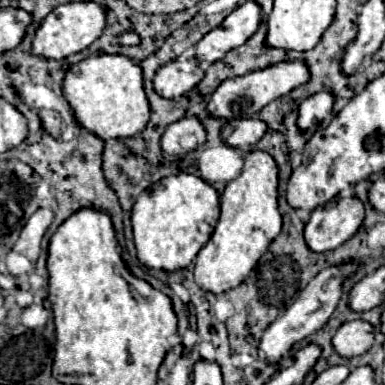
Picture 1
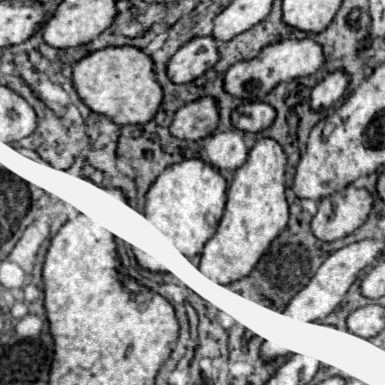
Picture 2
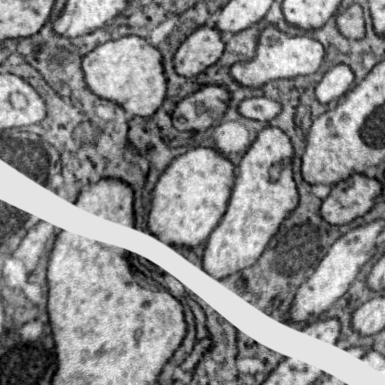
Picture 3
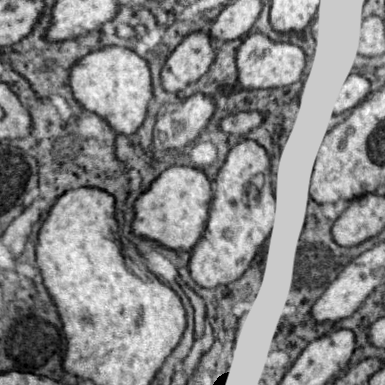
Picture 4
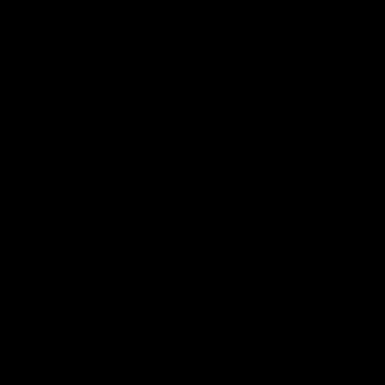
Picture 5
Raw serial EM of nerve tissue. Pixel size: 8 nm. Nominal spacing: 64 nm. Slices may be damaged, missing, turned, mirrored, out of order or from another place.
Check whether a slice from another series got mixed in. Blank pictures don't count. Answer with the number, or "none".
none

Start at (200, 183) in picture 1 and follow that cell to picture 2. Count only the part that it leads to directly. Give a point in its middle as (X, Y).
(185, 207)

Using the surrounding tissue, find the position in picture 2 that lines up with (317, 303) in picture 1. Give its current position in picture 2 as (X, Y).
(324, 292)

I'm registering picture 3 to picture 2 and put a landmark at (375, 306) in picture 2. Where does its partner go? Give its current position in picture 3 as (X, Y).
(375, 303)

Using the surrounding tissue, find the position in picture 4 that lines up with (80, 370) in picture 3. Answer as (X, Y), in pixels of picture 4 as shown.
(84, 357)

